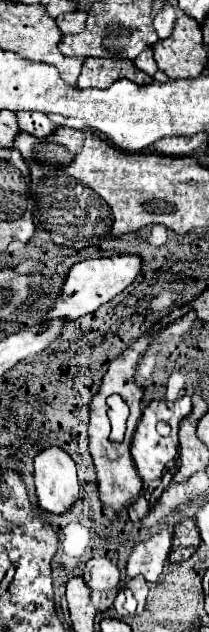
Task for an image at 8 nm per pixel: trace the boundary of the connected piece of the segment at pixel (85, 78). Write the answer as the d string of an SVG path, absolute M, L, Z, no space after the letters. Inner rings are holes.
M86 58L82 72L78 76L78 88L108 88L112 82L128 78L136 84L148 84L152 78L138 70L132 60L116 58L116 60L106 60L106 58Z

